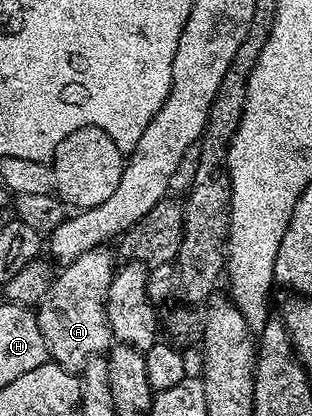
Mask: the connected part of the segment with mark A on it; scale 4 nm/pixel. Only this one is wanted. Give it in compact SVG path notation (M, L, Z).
M99 247L81 254L65 264L53 276L52 285L38 303L36 322L46 339L48 356L63 369L80 371L92 356L103 354L113 344L112 329L108 326L106 303L114 276L112 257L107 248Z

